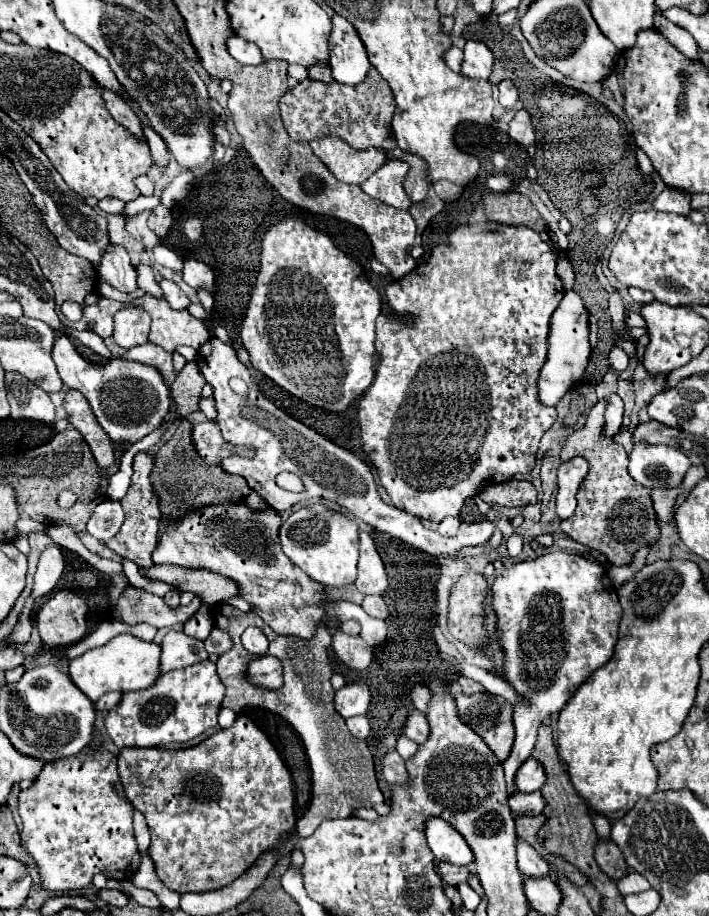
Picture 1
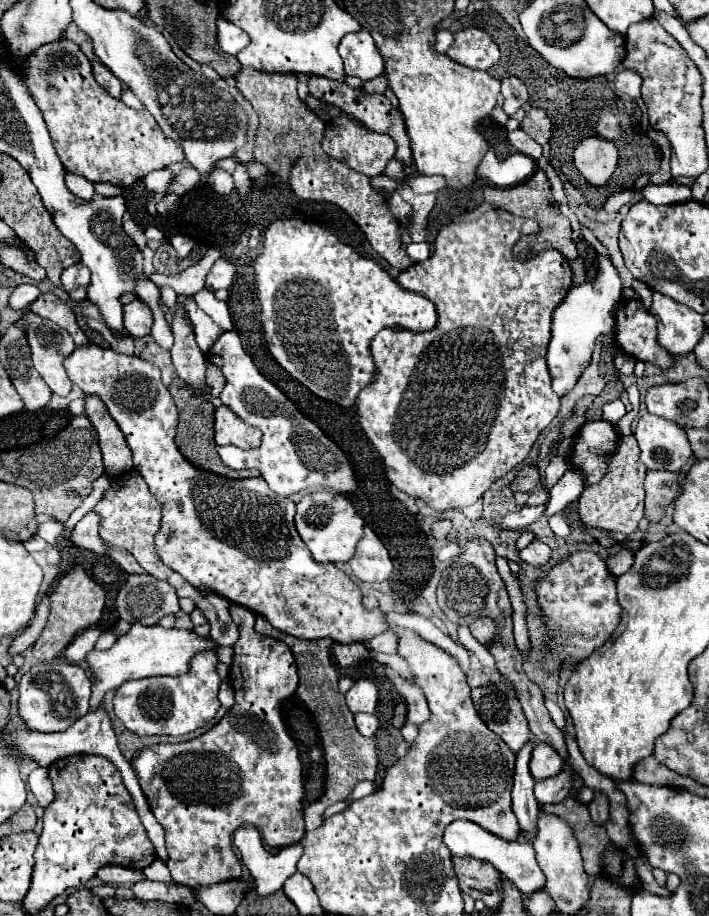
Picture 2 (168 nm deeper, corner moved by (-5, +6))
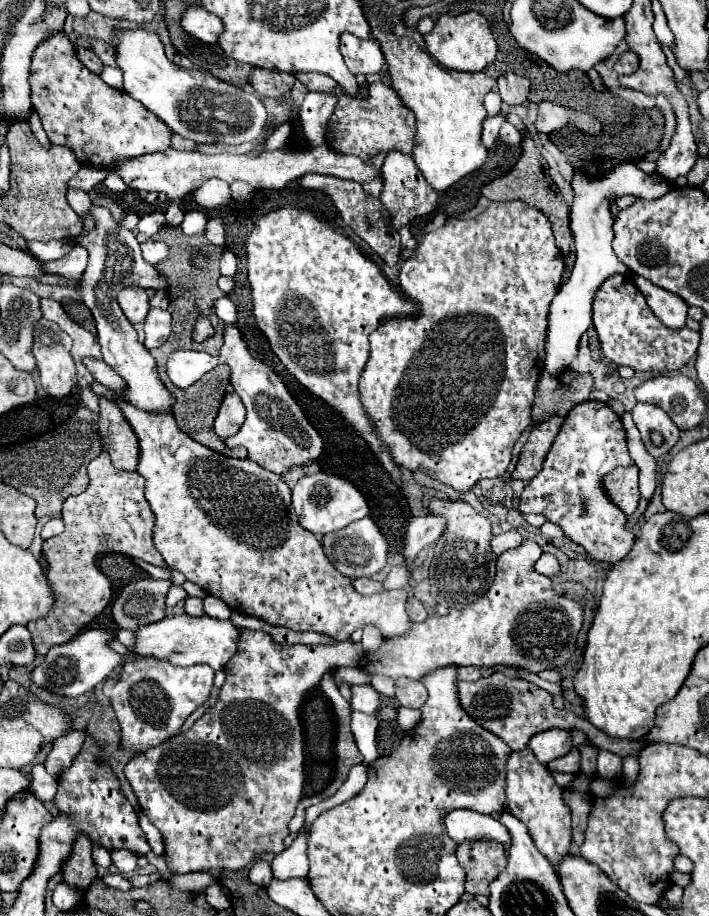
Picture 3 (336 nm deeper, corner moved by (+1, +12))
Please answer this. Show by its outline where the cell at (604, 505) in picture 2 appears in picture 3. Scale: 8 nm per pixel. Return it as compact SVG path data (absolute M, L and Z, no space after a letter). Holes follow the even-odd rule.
M622 466L614 468L610 474L602 478L602 488L606 496L616 504L620 510L624 510L626 516L634 514L640 502L638 492L638 468L636 466Z

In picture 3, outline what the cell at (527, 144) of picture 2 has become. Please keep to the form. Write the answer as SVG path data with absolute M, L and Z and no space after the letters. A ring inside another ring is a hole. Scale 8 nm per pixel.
M504 122L502 128L500 128L500 140L506 142L506 144L510 144L510 146L520 146L522 144L522 132L514 124Z

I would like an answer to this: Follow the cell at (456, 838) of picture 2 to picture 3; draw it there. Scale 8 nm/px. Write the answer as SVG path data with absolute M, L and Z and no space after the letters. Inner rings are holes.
M454 810L444 818L444 826L448 836L456 844L468 840L496 840L508 852L508 844L510 844L508 828L504 828L504 824L500 824L500 820L492 816L474 810Z

